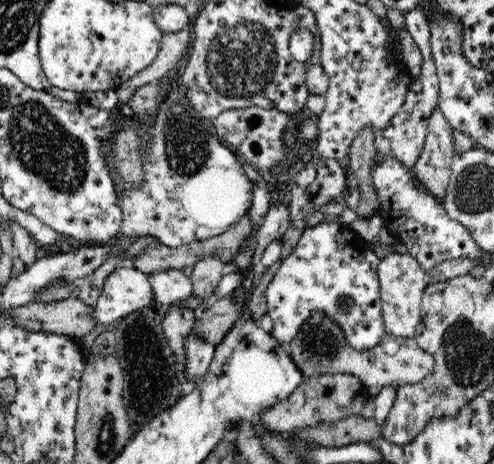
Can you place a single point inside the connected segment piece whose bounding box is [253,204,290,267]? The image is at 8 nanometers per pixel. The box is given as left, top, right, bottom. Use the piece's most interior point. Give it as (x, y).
(277, 220)

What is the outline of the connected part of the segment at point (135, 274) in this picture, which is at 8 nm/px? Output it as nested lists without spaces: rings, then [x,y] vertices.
[[[126,264],[106,279],[102,294],[93,306],[94,317],[98,324],[108,324],[155,303],[148,275]]]

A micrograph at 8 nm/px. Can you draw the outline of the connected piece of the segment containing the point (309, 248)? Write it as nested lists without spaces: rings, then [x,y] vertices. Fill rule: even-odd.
[[[338,220],[322,221],[304,228],[295,248],[285,257],[279,272],[274,275],[270,286],[266,288],[267,313],[274,320],[272,336],[276,341],[282,340],[289,344],[299,326],[307,319],[309,312],[320,309],[336,319],[336,323],[344,329],[344,336],[348,339],[348,343],[352,343],[352,347],[370,351],[383,343],[388,343],[390,334],[382,316],[380,283],[377,275],[380,262],[381,259],[374,254],[372,245],[364,238],[348,233],[346,227]]]

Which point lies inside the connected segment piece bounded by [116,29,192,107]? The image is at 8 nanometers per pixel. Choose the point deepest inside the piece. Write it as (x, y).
(172, 47)

